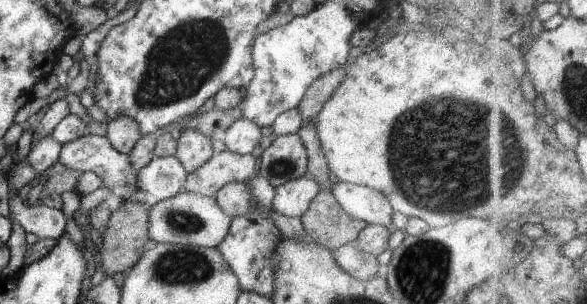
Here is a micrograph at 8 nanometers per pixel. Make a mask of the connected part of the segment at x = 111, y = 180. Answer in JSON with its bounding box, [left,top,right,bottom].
[58,133,147,202]

